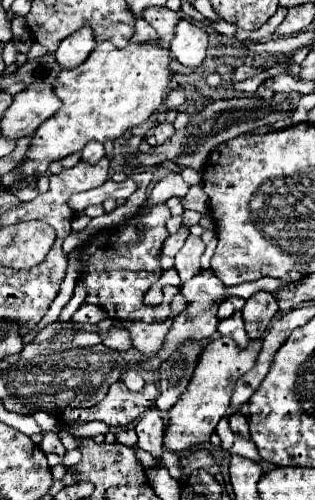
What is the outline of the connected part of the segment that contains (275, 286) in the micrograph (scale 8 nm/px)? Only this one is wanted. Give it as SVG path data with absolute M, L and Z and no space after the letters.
M203 270L203 272L199 272L197 276L193 276L191 280L187 280L187 282L181 286L181 294L187 296L187 300L189 300L187 306L189 306L191 316L187 316L187 312L179 314L179 316L173 320L173 328L171 328L171 332L167 334L167 340L165 340L161 352L159 352L155 358L151 358L151 360L141 362L139 368L143 368L143 370L151 370L151 372L159 370L159 360L163 360L163 356L169 356L171 352L175 352L175 350L181 346L179 340L183 340L183 336L203 336L203 338L211 338L211 336L217 332L217 324L219 324L219 320L217 320L217 316L215 316L215 310L217 310L215 300L217 300L217 298L239 296L247 300L258 291L264 290L273 293L284 285L287 285L287 283L284 283L279 279L262 277L253 282L245 282L237 286L226 287L223 284L219 284L219 280L215 278L215 274L213 274L211 270Z

